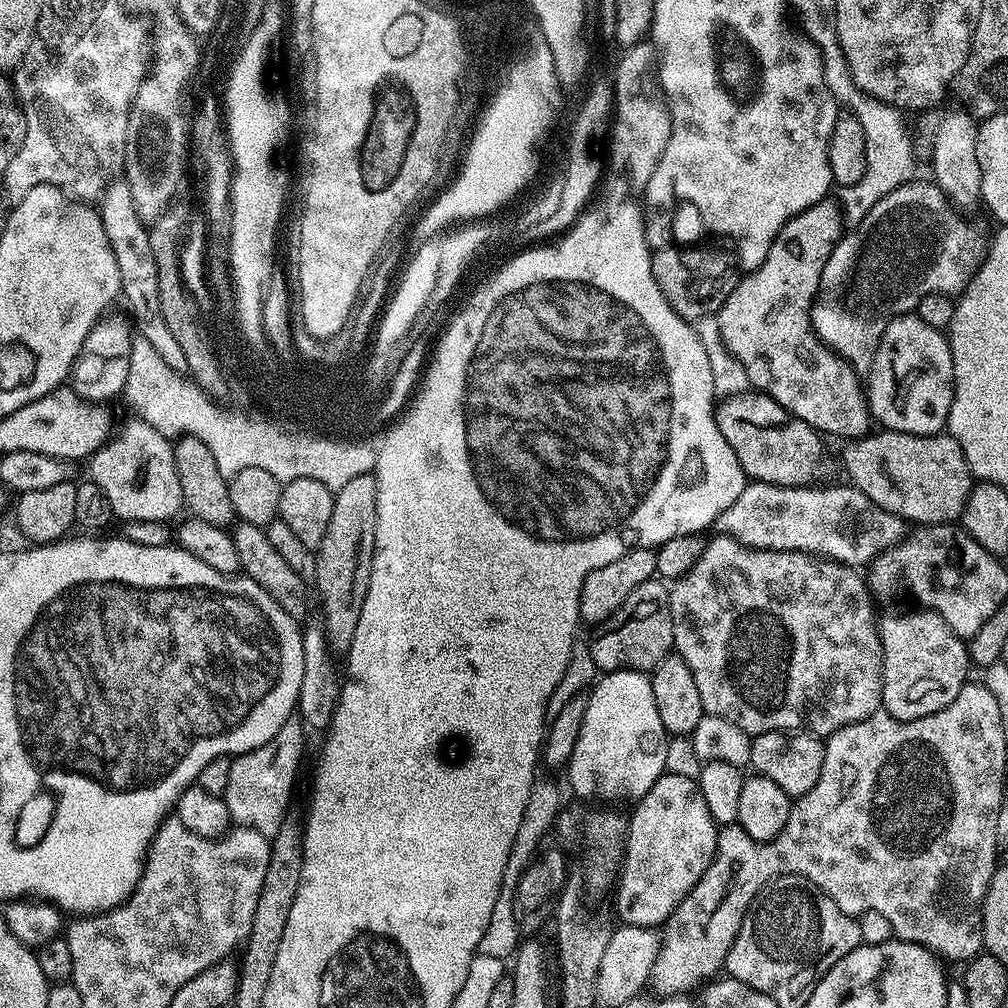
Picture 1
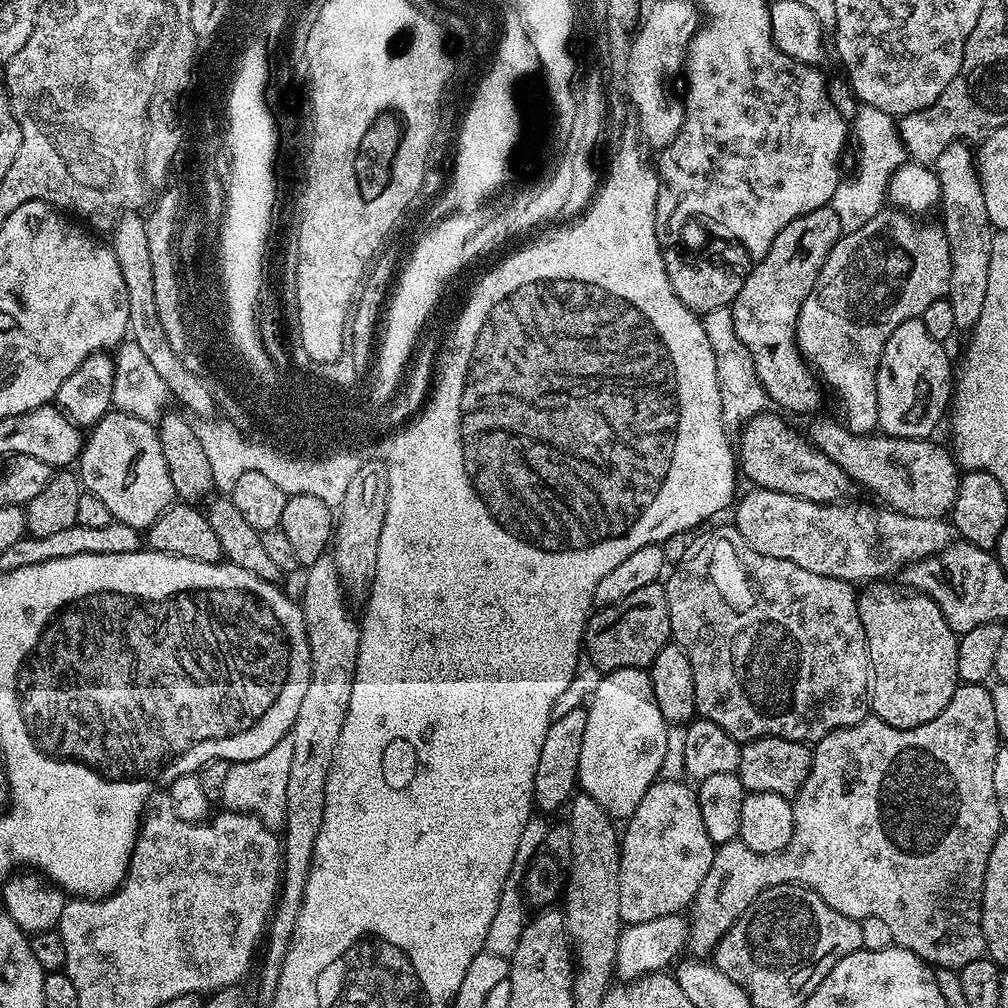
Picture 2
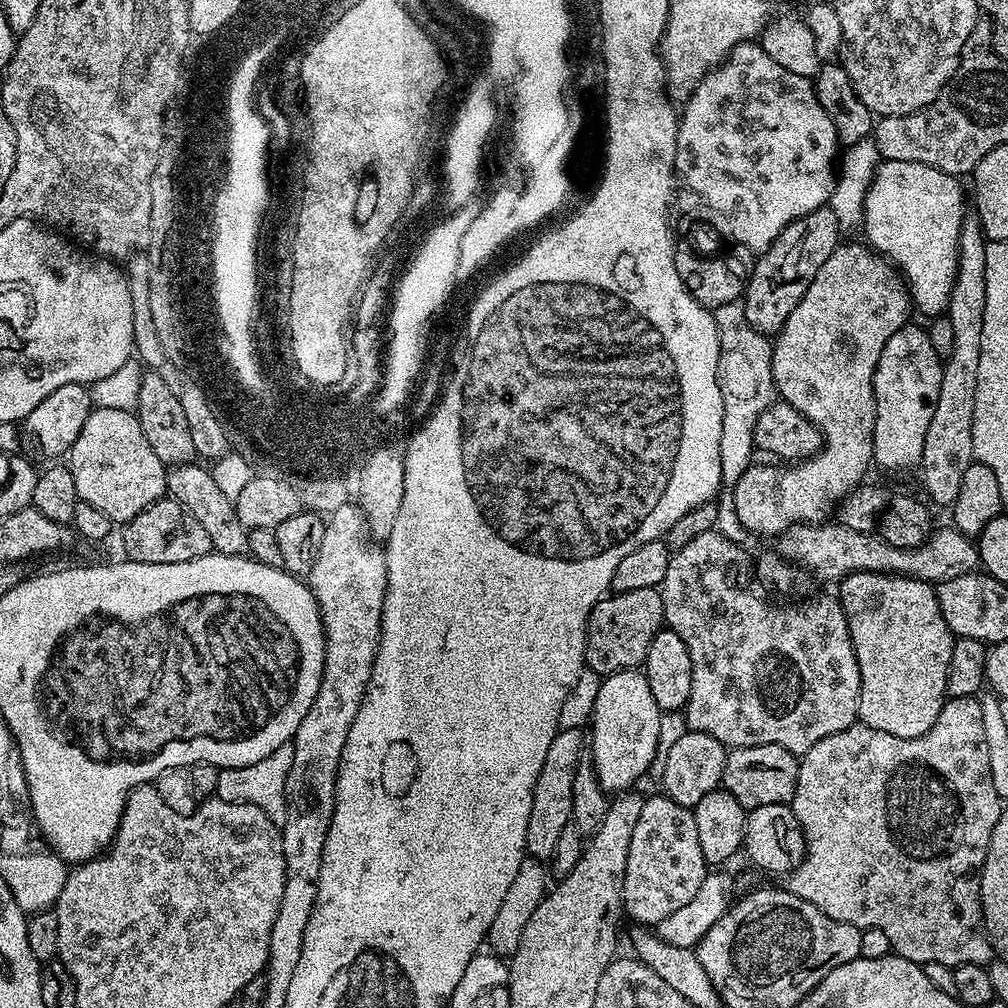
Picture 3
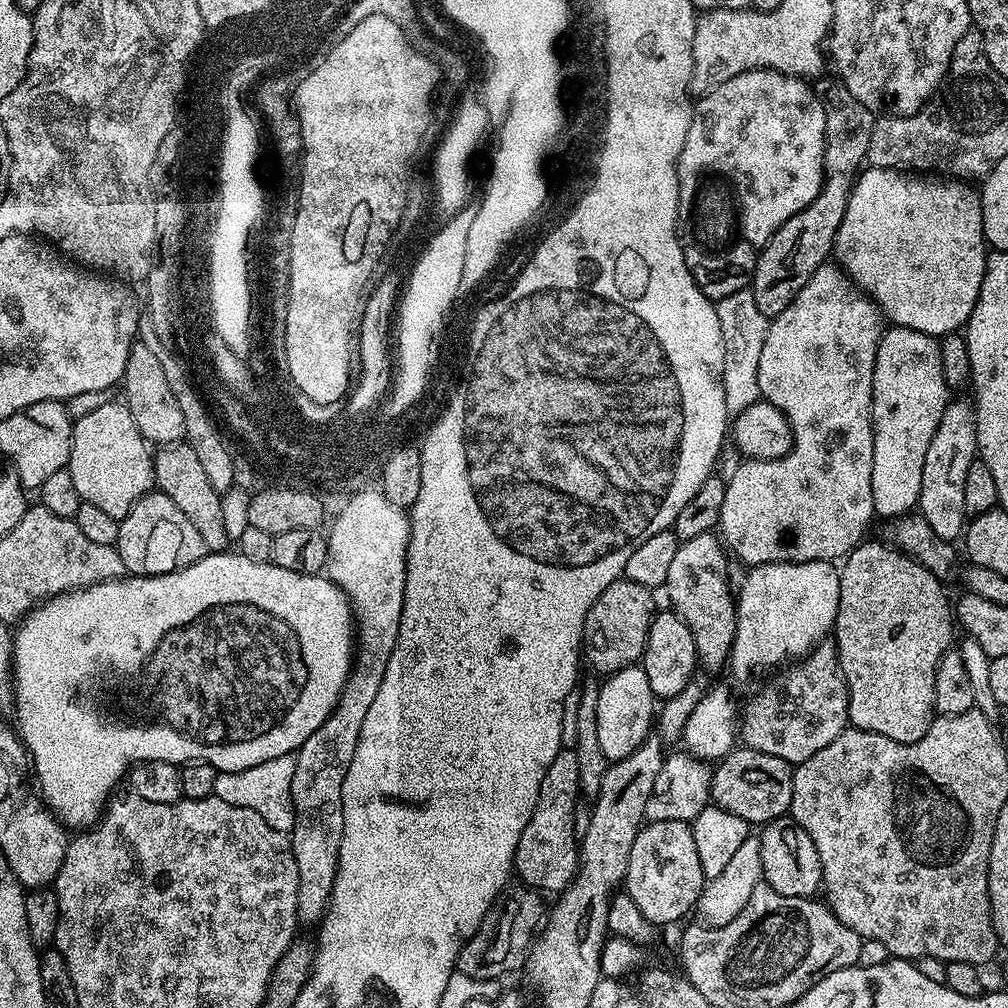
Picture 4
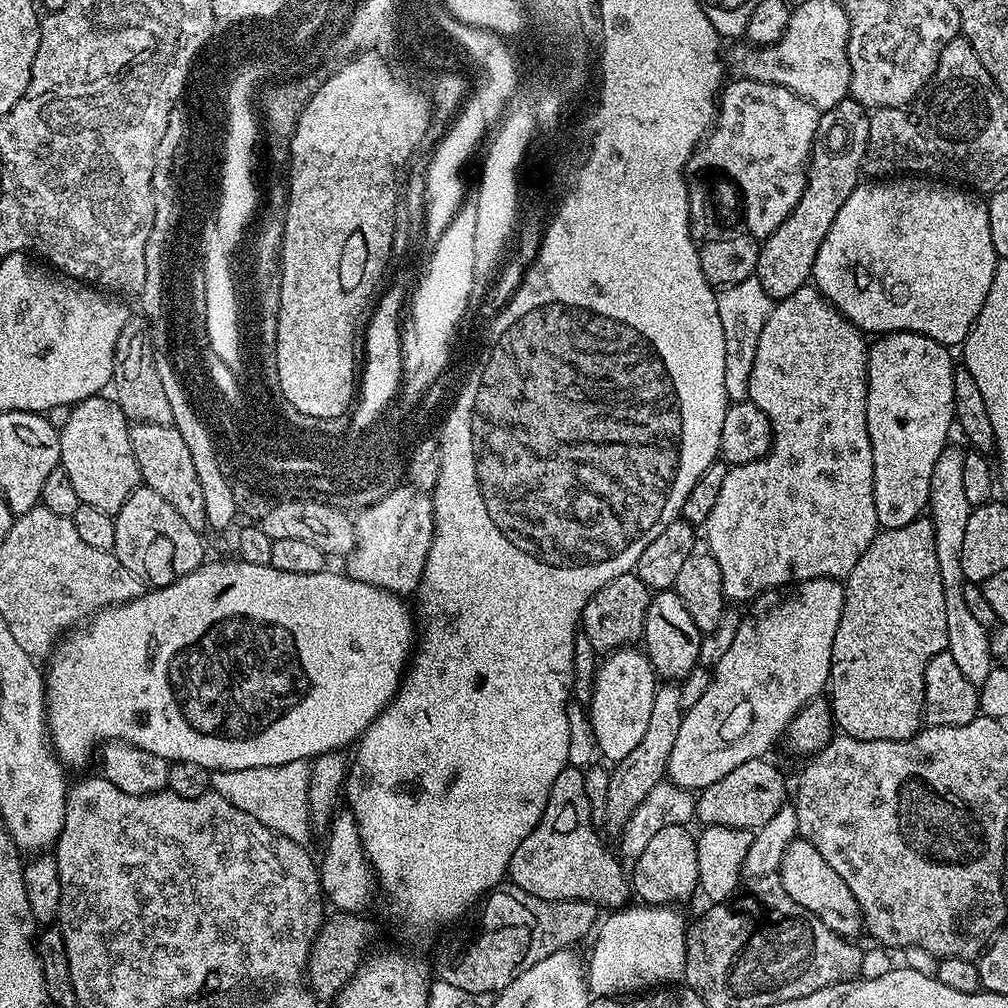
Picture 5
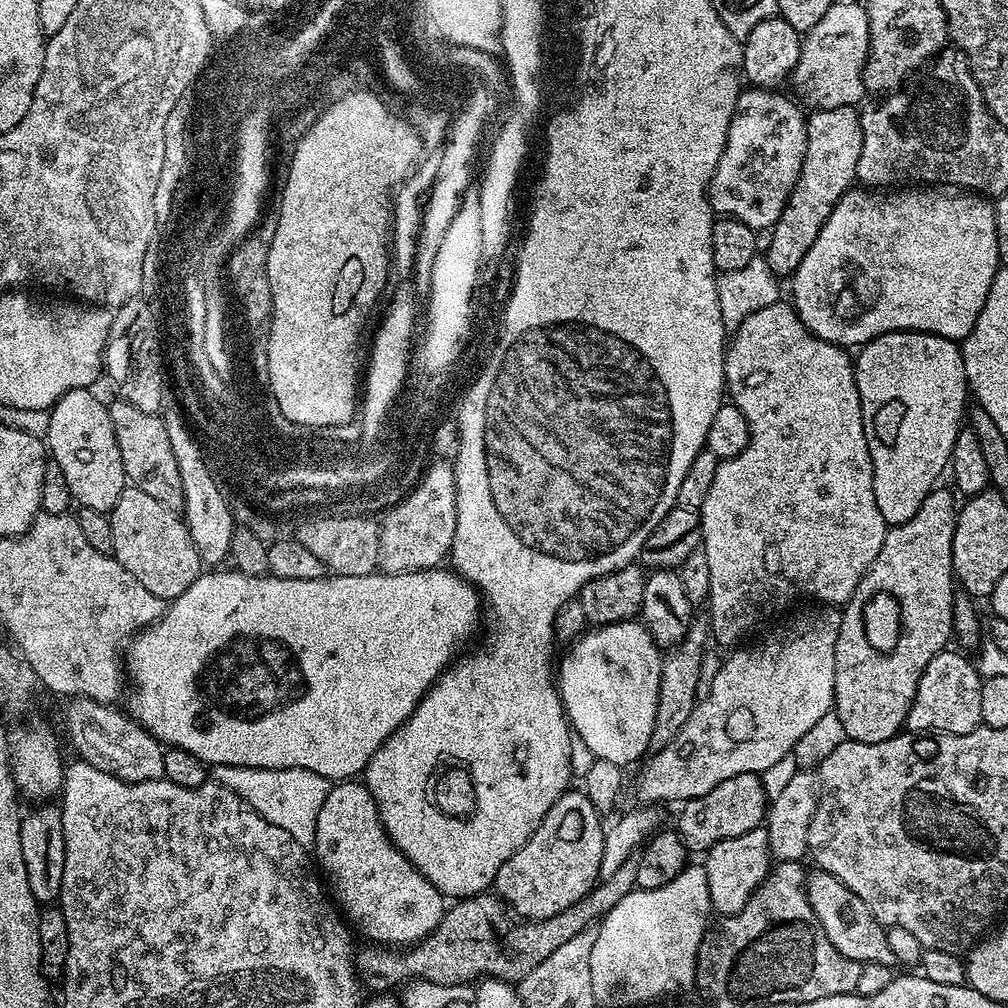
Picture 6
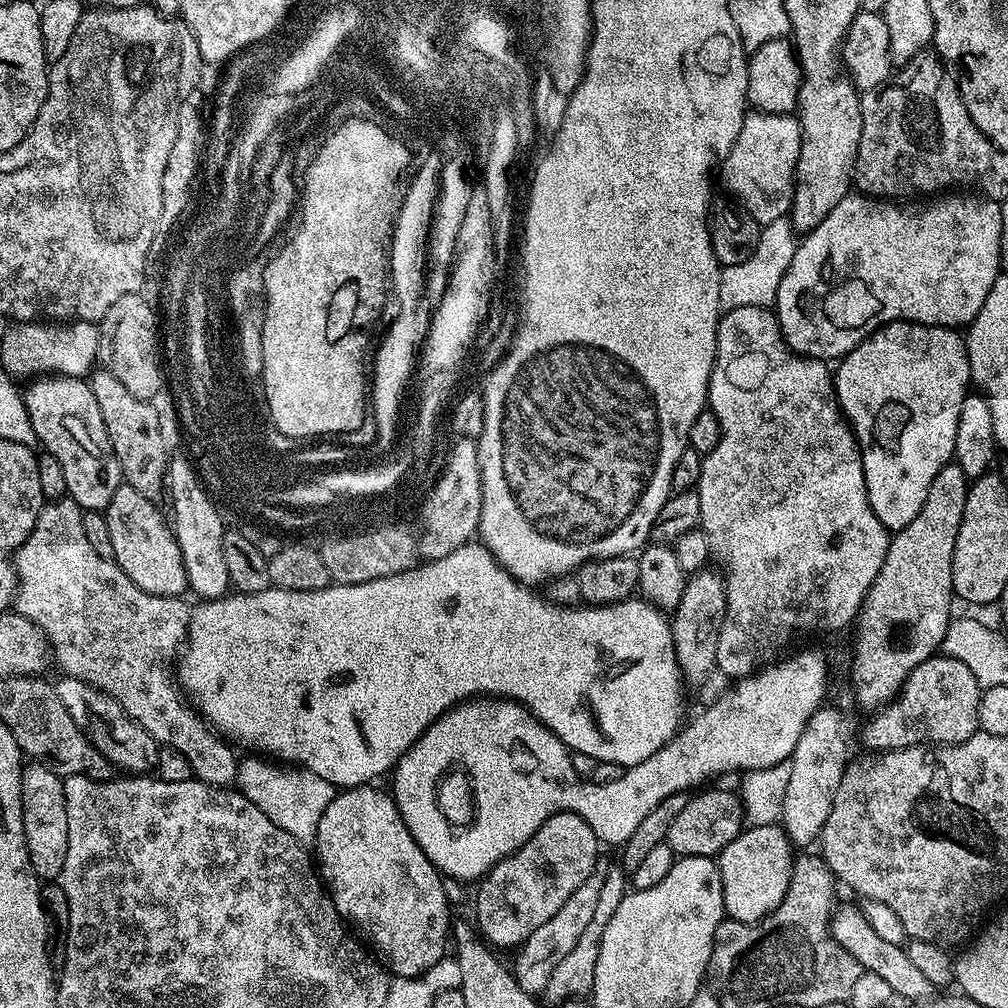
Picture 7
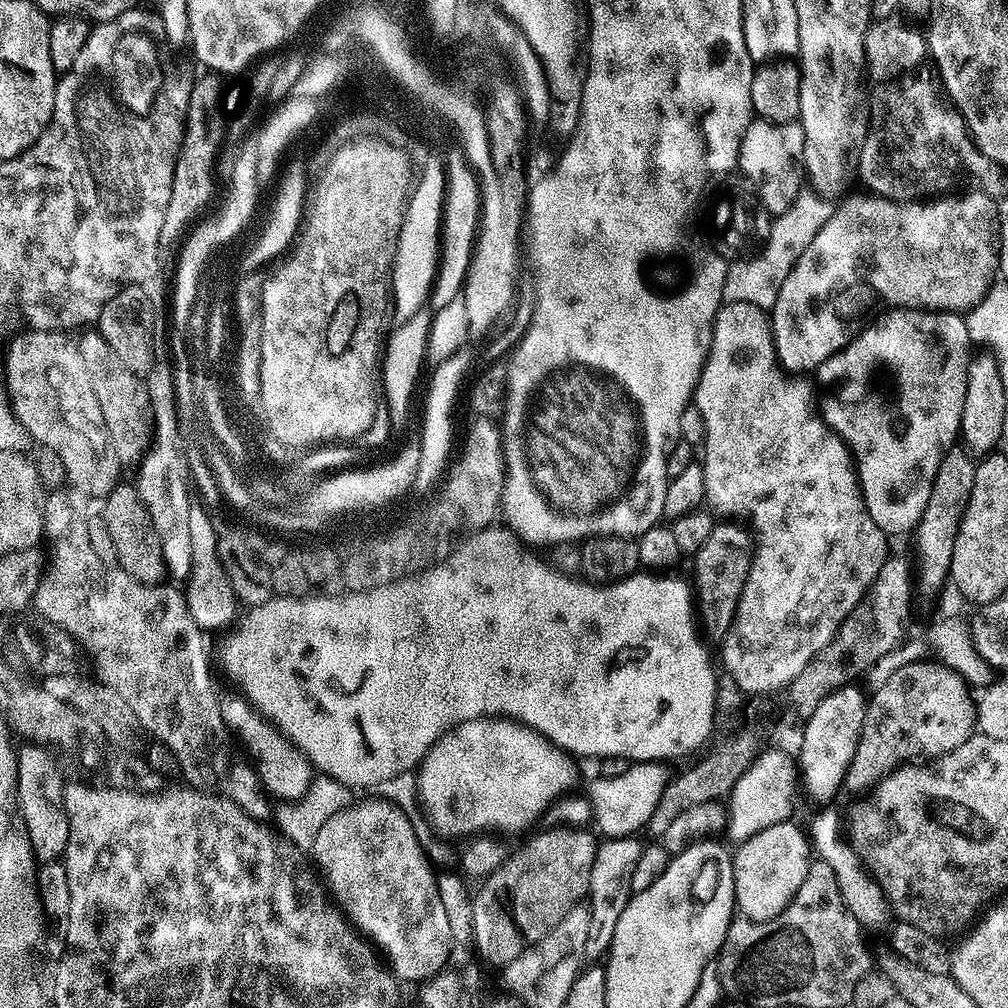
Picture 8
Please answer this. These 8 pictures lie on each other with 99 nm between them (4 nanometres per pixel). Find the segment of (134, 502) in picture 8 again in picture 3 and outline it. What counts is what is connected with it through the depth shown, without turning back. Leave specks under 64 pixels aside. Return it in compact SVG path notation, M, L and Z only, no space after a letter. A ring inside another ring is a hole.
M165 498L146 506L142 514L123 525L124 552L127 559L143 564L173 564L174 562L190 562L194 558L202 558L213 551L210 537L198 518L181 506L178 501Z

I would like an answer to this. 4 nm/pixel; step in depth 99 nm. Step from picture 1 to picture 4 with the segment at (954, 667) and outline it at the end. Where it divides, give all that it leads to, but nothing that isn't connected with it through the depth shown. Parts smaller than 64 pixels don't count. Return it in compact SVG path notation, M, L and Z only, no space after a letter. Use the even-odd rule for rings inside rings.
M871 538L865 539L856 545L847 556L843 557L840 569L840 597L838 598L838 614L836 615L836 626L834 629L834 643L836 646L836 657L840 663L840 673L844 676L844 681L848 687L848 722L853 728L861 728L874 734L882 734L894 742L909 744L918 742L922 734L931 726L934 719L934 678L938 666L942 662L944 655L953 647L952 628L954 629L954 608L948 604L948 596L944 593L945 585L934 576L919 561L911 558L907 553L891 543L879 544Z

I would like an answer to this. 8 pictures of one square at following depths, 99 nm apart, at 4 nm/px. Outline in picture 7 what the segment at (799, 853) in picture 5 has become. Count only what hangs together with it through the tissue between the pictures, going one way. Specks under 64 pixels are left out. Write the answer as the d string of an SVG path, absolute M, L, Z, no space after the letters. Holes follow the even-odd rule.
M841 903L832 914L832 936L859 962L863 971L878 974L886 978L893 997L904 1000L921 1000L927 1002L933 999L934 986L917 968L910 963L907 951L894 942L885 942L866 922L863 907Z

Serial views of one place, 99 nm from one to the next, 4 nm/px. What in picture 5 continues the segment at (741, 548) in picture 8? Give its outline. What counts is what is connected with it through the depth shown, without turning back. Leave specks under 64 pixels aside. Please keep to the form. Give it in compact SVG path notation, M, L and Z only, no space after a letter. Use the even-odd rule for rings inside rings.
M672 682L661 683L654 694L654 706L650 706L650 722L646 722L646 734L642 734L642 742L638 742L638 746L634 746L634 750L630 750L626 758L611 765L604 815L608 828L623 828L630 814L638 810L642 798L646 798L646 794L650 794L650 790L654 790L654 786L658 786L665 779L670 750L674 750L674 742L678 739L678 726L682 726L685 711L679 687Z

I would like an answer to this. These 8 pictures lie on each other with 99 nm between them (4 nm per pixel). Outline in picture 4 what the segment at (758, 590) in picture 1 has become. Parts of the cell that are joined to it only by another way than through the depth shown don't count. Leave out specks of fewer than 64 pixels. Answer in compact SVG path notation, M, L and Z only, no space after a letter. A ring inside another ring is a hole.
M712 532L698 534L698 538L681 543L664 583L668 600L672 603L669 604L671 611L677 612L682 622L690 626L699 667L708 672L716 672L723 664L725 667L729 663L736 633L736 602L733 585L732 588L728 585L727 559L721 541ZM832 642L819 644L803 660L789 663L776 674L745 708L743 705L738 736L743 747L774 754L795 766L814 758L822 746L830 746L849 727L848 687Z

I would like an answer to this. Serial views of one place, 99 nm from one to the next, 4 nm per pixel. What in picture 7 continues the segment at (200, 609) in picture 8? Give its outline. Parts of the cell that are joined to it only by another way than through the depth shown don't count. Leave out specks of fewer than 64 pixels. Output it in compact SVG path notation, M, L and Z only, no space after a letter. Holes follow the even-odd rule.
M173 455L168 462L166 471L166 492L172 498L172 516L170 512L170 527L176 537L180 553L186 566L186 578L191 595L200 597L201 601L218 600L229 591L228 575L226 574L226 561L222 558L222 538L224 537L225 524L217 508L217 501L210 495L209 489L202 483L193 461L187 455Z

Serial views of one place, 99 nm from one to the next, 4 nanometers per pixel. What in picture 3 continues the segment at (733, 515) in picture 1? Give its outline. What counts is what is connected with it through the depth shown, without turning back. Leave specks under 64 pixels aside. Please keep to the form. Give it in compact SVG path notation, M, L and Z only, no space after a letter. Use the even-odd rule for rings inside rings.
M839 522L794 524L775 537L774 544L783 559L801 569L809 568L824 580L839 582L855 572L891 572L897 576L912 576L915 580L939 582L980 568L979 547L954 526L947 527L937 527L926 542L916 548L895 548L876 534L860 533Z

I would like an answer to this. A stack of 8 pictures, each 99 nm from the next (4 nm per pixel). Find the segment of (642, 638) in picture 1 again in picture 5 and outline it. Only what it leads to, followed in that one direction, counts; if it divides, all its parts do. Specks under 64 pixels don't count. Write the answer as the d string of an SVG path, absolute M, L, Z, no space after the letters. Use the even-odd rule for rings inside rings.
M635 571L618 574L614 582L606 582L606 586L602 586L602 590L598 590L586 602L580 615L582 635L590 638L590 646L594 646L598 654L611 654L635 645L644 634L649 599L650 589L636 577Z

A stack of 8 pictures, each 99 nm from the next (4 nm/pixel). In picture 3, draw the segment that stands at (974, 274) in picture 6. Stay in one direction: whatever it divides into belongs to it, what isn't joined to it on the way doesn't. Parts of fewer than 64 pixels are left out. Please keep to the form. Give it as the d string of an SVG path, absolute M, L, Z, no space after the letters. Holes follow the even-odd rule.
M886 160L877 166L870 182L870 190L866 194L862 232L868 235L867 243L896 265L908 286L908 294L912 298L915 311L925 312L928 318L937 317L947 309L956 281L958 238L966 215L964 192L960 189L960 183L949 172L926 166L922 162Z

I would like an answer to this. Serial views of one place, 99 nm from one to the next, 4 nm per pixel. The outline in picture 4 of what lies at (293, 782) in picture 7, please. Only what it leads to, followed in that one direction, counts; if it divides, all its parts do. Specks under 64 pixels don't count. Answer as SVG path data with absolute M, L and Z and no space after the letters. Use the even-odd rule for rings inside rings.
M287 752L278 758L270 758L270 762L258 762L258 766L250 766L246 770L217 772L212 795L222 798L222 802L230 802L230 806L254 810L254 814L259 814L264 819L266 826L285 834L291 833L294 826L294 806L290 782L294 782L295 765L295 755Z

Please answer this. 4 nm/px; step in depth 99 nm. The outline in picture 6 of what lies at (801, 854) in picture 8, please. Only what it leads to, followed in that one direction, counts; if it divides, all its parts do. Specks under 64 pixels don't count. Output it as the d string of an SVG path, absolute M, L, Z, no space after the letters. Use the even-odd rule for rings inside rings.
M767 827L746 830L746 834L738 834L738 838L726 838L726 842L718 842L708 849L703 860L702 867L706 874L706 886L710 886L713 913L721 917L738 914L758 885L768 877L774 864L772 851L768 849Z

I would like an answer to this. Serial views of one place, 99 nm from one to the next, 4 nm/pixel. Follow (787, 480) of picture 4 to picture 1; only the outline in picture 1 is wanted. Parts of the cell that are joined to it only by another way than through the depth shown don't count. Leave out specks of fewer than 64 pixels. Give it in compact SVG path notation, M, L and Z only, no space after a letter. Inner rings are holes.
M916 178L909 183L899 184L894 190L890 190L890 194L886 194L886 198L874 202L874 206L866 214L863 224L855 225L855 227L845 231L844 235L841 236L840 241L834 246L830 258L826 258L826 266L820 275L820 288L816 291L816 301L812 303L812 328L820 335L820 341L827 348L832 349L843 360L847 360L860 374L867 373L868 367L872 365L878 342L882 338L886 326L893 318L915 313L918 302L921 302L924 295L942 294L951 298L959 297L960 293L971 283L974 274L980 268L980 263L984 261L986 255L986 236L984 240L983 230L978 225L971 224L966 217L959 216L956 213L959 211L954 207L952 201L948 199L948 195L935 182L927 180L927 184L926 181L920 179Z

